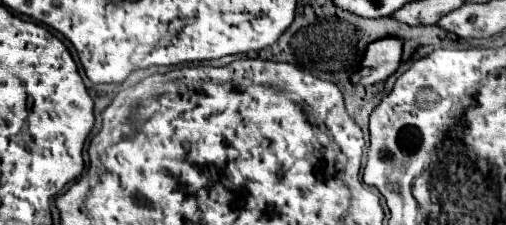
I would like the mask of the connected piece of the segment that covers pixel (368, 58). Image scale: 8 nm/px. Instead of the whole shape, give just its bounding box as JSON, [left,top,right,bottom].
[350,38,402,88]

